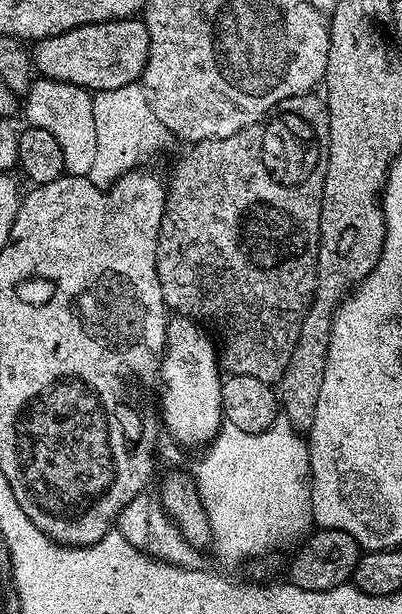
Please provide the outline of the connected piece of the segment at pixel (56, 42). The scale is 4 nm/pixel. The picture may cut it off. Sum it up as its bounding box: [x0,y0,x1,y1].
[32,16,149,93]

